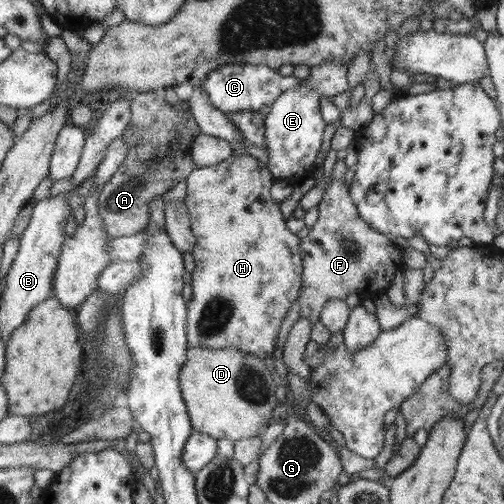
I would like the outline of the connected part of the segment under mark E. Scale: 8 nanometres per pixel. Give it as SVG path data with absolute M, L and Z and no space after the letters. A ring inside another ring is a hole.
M329 60L311 67L310 74L303 79L299 87L289 88L271 104L270 112L265 116L265 141L267 142L267 167L274 180L283 180L295 187L306 178L313 178L316 156L327 123L323 119L320 96L332 97L351 91L348 86L347 66L344 60Z

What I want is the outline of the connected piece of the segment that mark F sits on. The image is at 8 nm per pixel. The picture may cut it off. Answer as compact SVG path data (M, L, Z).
M345 159L335 162L333 173L328 180L329 185L322 195L317 209L320 213L318 224L324 230L336 230L335 234L316 234L316 223L310 228L308 236L299 241L301 249L300 256L303 262L303 279L299 292L298 304L300 305L299 314L307 318L310 324L316 324L320 321L323 304L328 300L340 299L345 300L350 293L358 292L362 297L374 298L380 293L386 292L390 286L394 275L400 271L404 272L406 266L402 260L402 248L398 243L390 241L386 235L374 230L357 211L354 201L351 199L349 187L344 184L344 174L347 168Z

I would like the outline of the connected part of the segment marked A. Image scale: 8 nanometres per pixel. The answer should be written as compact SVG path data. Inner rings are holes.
M159 91L135 92L130 98L131 119L122 139L128 145L128 155L114 172L100 194L97 208L103 227L111 238L132 236L150 226L148 204L154 196L161 198L196 166L192 160L192 143L201 134L189 111L187 100L171 104Z

